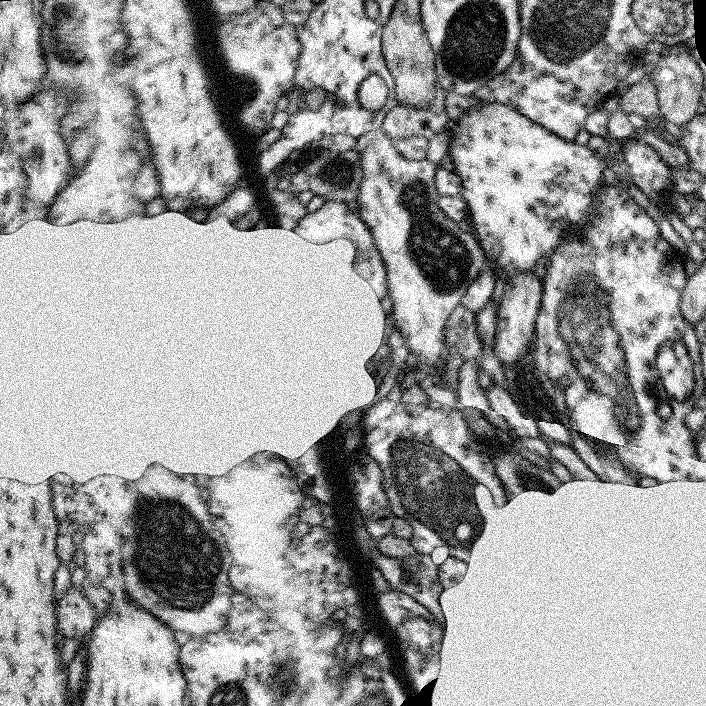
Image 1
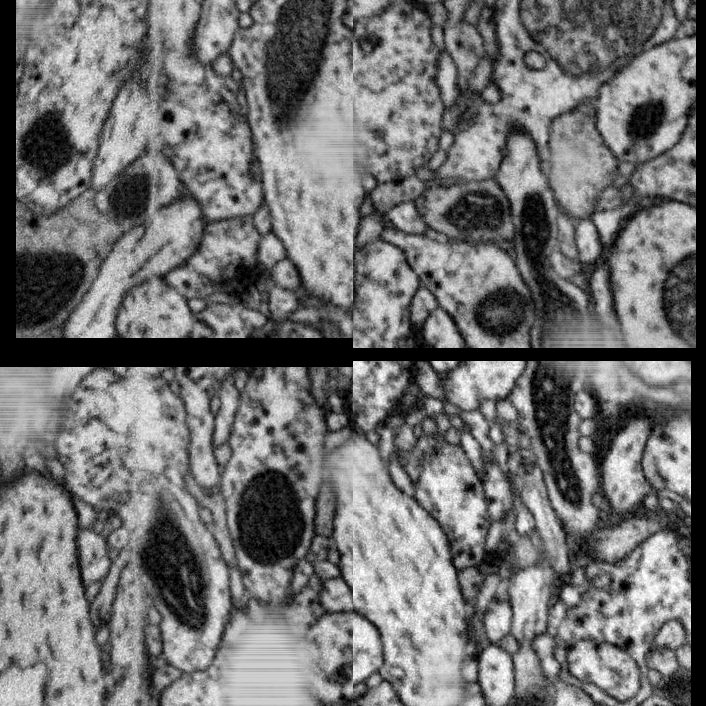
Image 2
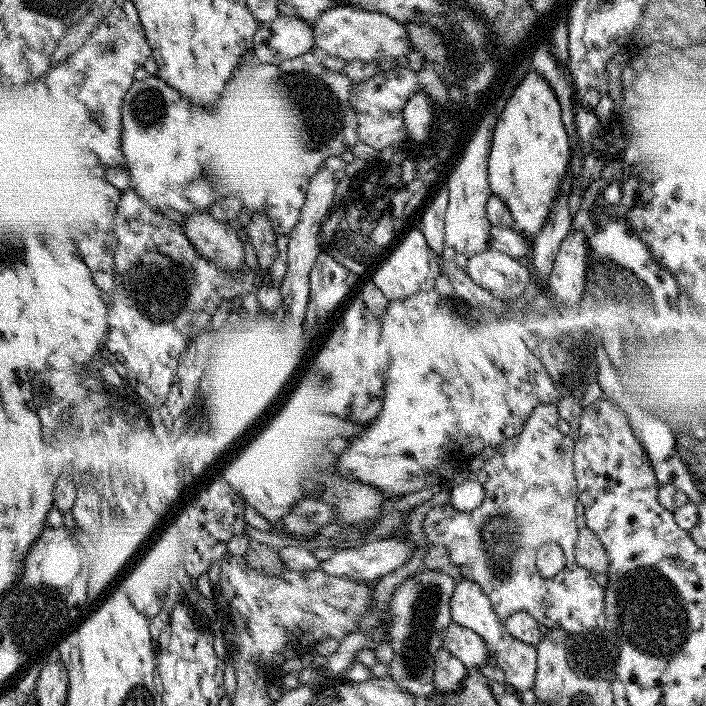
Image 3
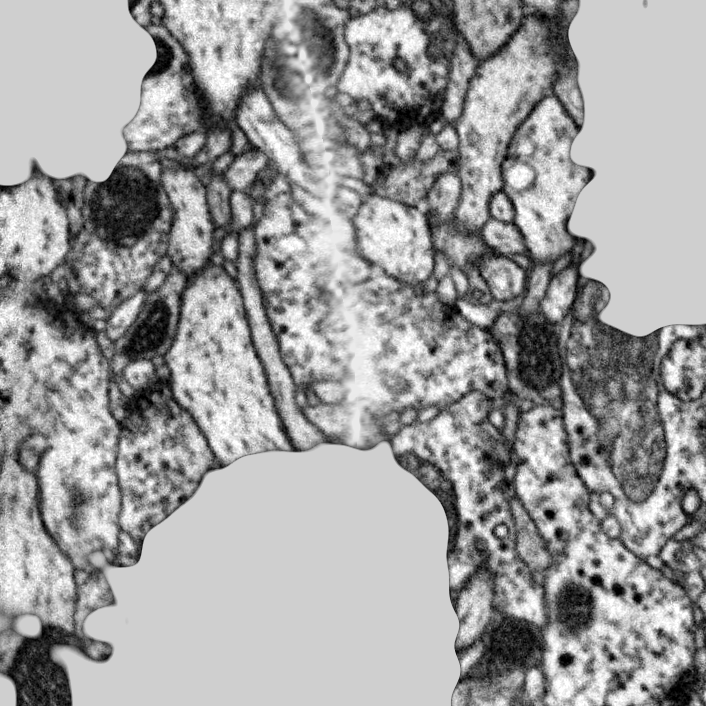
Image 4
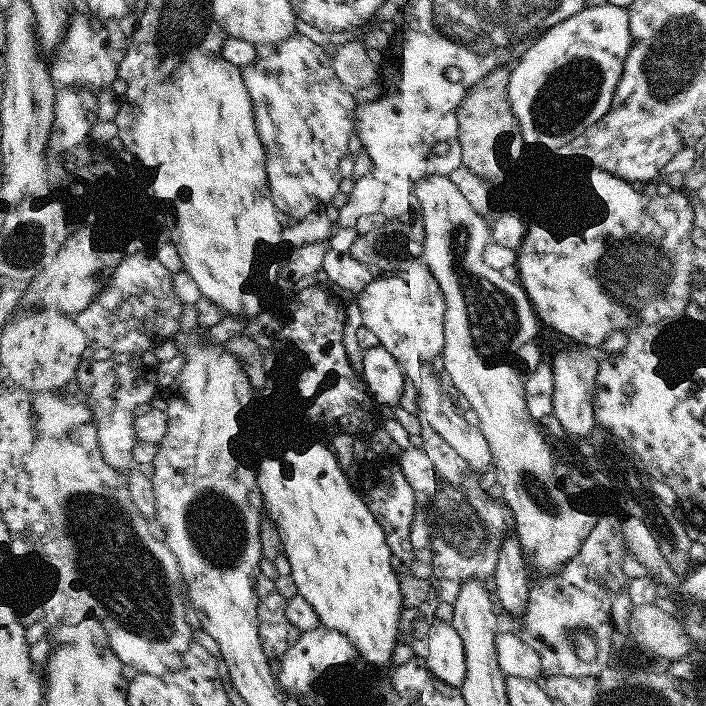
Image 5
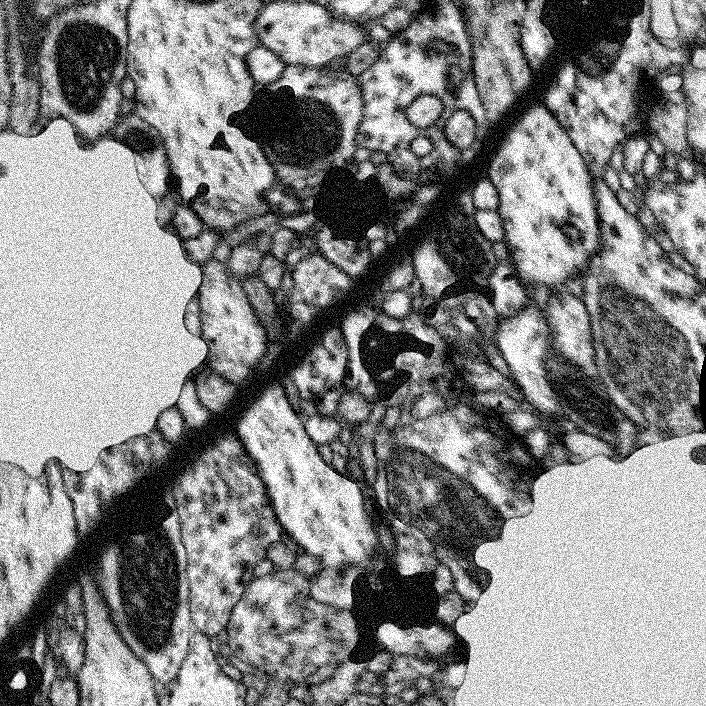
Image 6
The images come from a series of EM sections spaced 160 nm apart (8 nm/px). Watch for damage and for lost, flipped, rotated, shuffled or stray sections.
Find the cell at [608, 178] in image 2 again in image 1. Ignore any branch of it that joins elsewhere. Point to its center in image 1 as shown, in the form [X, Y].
[406, 47]

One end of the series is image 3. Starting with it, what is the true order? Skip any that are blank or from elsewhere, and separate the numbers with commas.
3, 4, 6, 1, 5, 2

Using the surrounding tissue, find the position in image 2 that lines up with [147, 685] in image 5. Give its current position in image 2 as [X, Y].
[193, 678]

